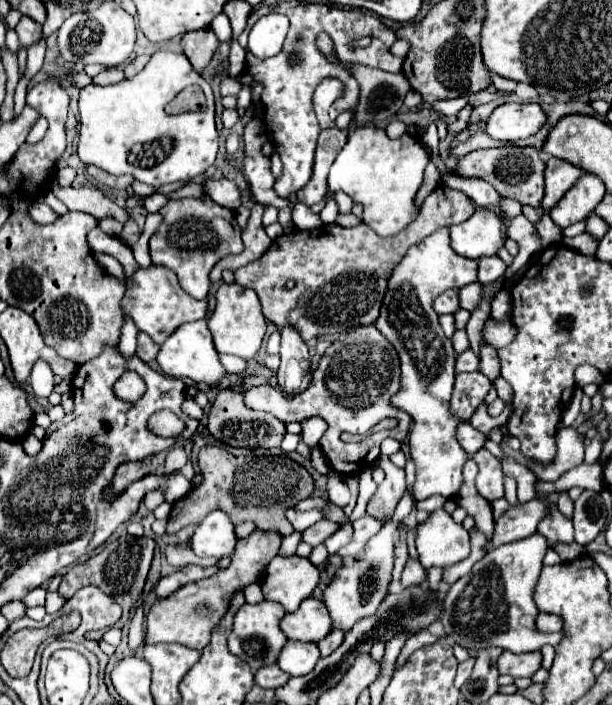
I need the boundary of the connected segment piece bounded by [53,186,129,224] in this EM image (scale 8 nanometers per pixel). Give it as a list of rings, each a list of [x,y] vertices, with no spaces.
[[[53,186],[53,194],[65,202],[65,206],[69,210],[81,210],[91,214],[93,218],[101,220],[101,218],[115,218],[121,224],[125,224],[129,220],[127,210],[119,208],[115,202],[111,202],[97,186],[83,186],[83,188],[63,188],[63,186]]]

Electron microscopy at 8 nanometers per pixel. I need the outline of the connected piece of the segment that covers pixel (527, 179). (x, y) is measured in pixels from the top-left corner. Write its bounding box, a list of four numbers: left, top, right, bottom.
[457,146,545,208]

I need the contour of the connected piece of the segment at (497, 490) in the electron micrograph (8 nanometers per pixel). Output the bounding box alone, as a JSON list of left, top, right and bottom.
[473,448,505,502]

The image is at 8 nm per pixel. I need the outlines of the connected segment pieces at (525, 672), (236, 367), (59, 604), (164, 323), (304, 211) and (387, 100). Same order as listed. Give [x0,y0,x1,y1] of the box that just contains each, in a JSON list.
[[497,652,541,678],[219,354,247,374],[45,590,67,614],[121,266,207,344],[293,204,323,230],[353,66,411,126]]

